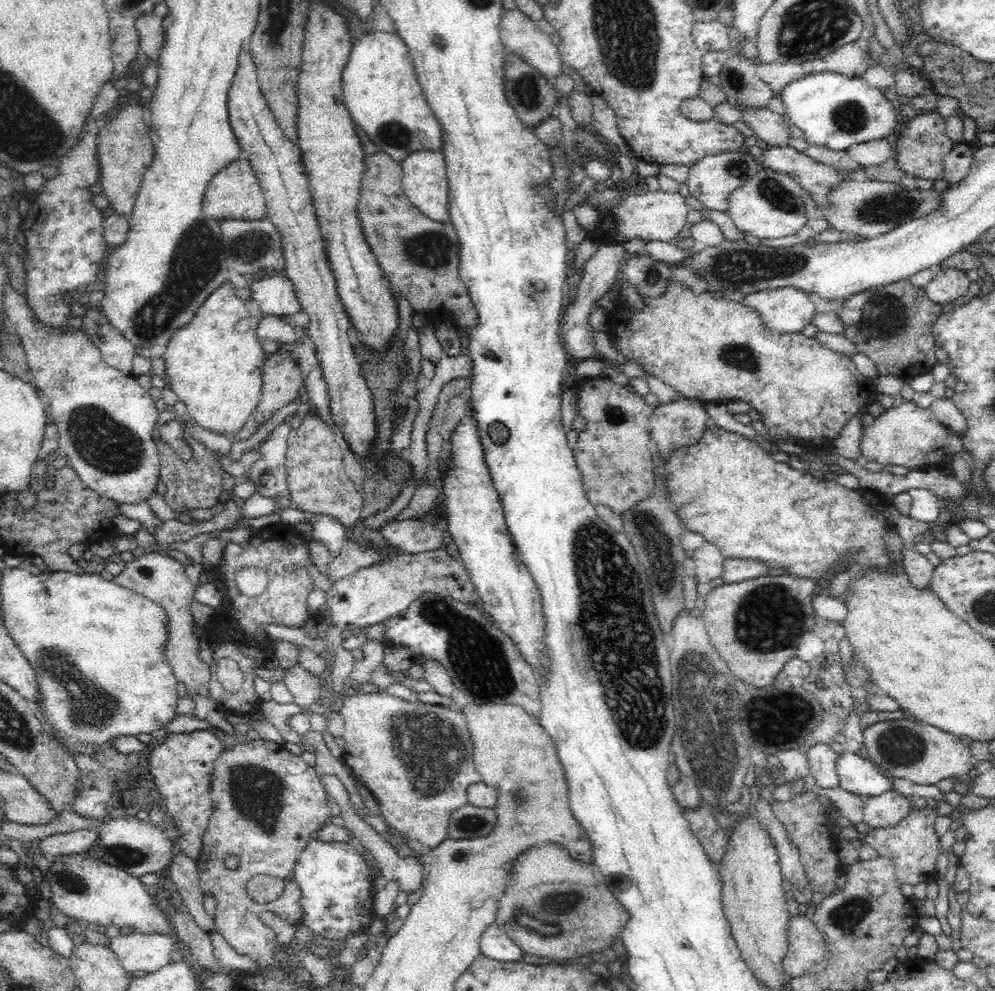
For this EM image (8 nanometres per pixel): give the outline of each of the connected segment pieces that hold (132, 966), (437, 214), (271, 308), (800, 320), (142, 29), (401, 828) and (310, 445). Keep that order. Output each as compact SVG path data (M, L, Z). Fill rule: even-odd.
M154 933L120 934L110 942L110 948L130 975L139 970L150 974L170 964L177 946L175 937Z
M418 152L407 157L401 164L401 185L408 200L419 212L430 217L431 220L450 224L450 211L448 209L449 186L446 176L446 160L441 153Z
M285 267L278 270L278 276L262 276L250 278L250 300L254 300L260 307L262 314L275 314L286 318L296 314L301 308L295 295L293 282L287 278Z
M794 287L753 292L742 304L758 312L764 327L778 333L798 333L814 316L812 296Z
M140 14L134 20L134 27L138 33L139 48L146 56L158 62L158 50L164 44L164 29L162 29L161 18L148 14Z
M353 687L335 701L334 709L346 724L342 736L346 744L341 752L343 759L374 795L389 828L396 830L405 840L417 840L428 849L439 846L447 838L450 812L467 804L466 788L481 781L473 759L474 745L465 716L444 706L396 698L386 694L385 690L362 694Z
M306 411L301 416L301 426L290 431L285 456L290 506L334 517L348 528L362 517L362 496L342 467L342 454L332 427L328 427L321 417L309 416Z

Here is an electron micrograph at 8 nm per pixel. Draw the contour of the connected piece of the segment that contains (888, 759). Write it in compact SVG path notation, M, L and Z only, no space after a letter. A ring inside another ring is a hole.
M904 717L881 721L863 731L869 759L878 772L906 778L914 784L936 784L946 778L965 777L973 766L970 749L957 736L918 720Z

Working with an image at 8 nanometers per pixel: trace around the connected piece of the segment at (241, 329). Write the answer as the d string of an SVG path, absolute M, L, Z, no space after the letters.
M231 282L220 285L199 306L192 320L170 337L164 354L169 386L178 396L177 400L186 405L193 423L234 441L238 440L237 435L252 418L261 399L262 367L266 360L257 337L259 321L254 320L245 303L236 295Z

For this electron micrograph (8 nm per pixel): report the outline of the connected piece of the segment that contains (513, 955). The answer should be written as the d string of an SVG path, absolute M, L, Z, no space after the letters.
M496 923L491 924L482 934L480 950L484 956L502 962L520 961L523 955L520 948L500 930Z

